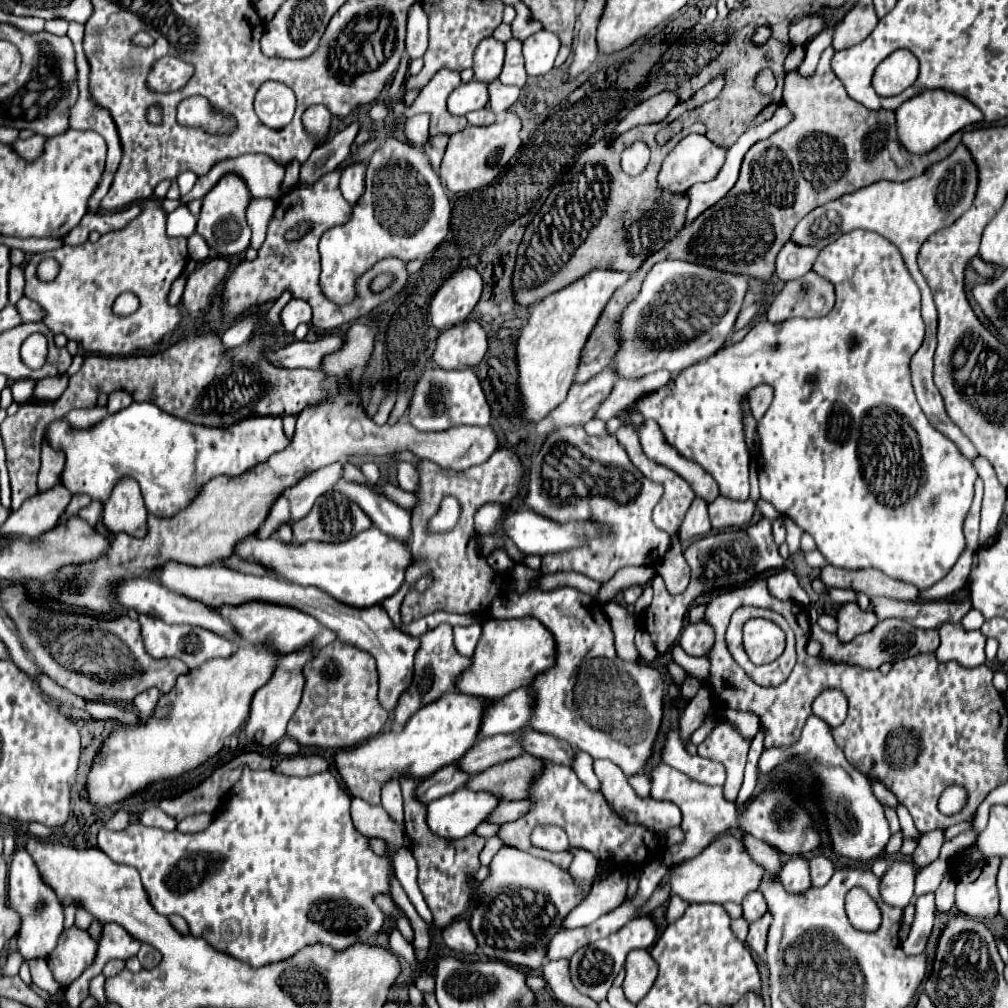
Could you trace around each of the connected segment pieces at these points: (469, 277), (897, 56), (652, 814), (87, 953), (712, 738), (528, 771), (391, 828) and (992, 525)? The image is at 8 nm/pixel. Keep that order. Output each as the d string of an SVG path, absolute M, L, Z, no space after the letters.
M469 266L459 270L437 290L431 300L429 316L433 320L433 326L439 330L447 330L463 322L479 302L481 292L483 278L475 268Z
M899 48L889 54L873 74L873 88L879 96L901 94L907 86L917 80L919 60L913 52Z
M595 760L593 764L595 768L595 774L601 782L601 792L605 796L605 800L609 802L609 806L619 814L623 816L627 822L631 824L641 824L653 832L663 832L671 826L679 826L681 824L681 810L671 804L671 802L661 802L661 800L655 800L655 798L639 798L633 788L629 786L627 782L627 776L621 772L621 768L609 760Z
M71 926L59 936L55 950L47 956L47 964L57 982L73 982L91 966L95 954L97 940L87 930Z
M729 720L715 722L711 734L699 744L699 756L717 760L727 770L725 780L725 798L735 802L743 784L743 770L747 762L747 752L751 738L745 738L737 732L735 724Z
M521 754L519 758L495 764L481 774L475 774L467 786L475 786L475 790L495 790L495 794L503 794L503 800L527 798L531 780L535 780L545 768L545 762L531 754Z
M351 798L351 816L355 828L363 836L383 838L391 846L409 846L409 838L405 834L404 823L394 822L381 805L369 806L359 798Z
M985 458L973 462L979 478L985 482L985 498L981 508L981 546L991 546L995 542L997 524L1003 520L1003 508L1007 502L1007 490L997 482L993 466Z

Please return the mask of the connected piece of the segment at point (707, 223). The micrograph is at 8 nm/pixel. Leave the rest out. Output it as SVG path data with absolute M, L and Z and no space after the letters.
M829 46L823 54L821 60L817 64L817 70L813 76L801 76L799 72L791 72L785 78L785 90L783 90L783 104L791 110L793 120L779 128L775 134L771 134L767 140L761 140L757 144L753 144L749 148L749 152L743 158L741 164L741 174L737 184L729 190L729 194L725 198L721 198L715 206L711 206L709 210L705 210L693 224L685 224L683 230L677 234L677 238L673 238L663 250L651 254L651 258L647 258L647 262L643 262L643 266L639 268L637 274L631 276L631 280L627 284L623 284L611 298L611 302L605 306L603 310L603 318L599 318L597 326L595 326L595 334L591 334L591 338L587 340L587 346L583 350L583 362L579 364L579 374L575 376L575 382L587 382L589 378L593 378L595 374L599 374L605 366L611 364L611 360L615 358L621 338L619 338L619 328L617 322L623 314L623 310L627 308L629 302L635 300L635 296L641 290L641 284L647 276L647 272L661 260L685 260L685 262L699 262L699 264L709 264L715 266L719 270L727 270L727 272L737 272L737 274L749 274L761 280L769 280L773 270L775 270L775 258L779 254L779 250L785 246L785 242L791 238L793 228L797 226L797 222L809 214L813 208L823 206L843 194L855 192L863 186L869 186L877 180L909 180L919 176L921 172L925 172L925 168L929 168L931 164L947 158L955 146L961 142L961 132L953 134L949 138L949 146L937 146L935 150L915 156L915 166L911 164L899 164L891 152L889 152L889 140L893 136L895 130L895 112L893 110L869 110L863 104L855 102L843 82L839 78L835 78L835 72L831 68L831 58L835 48Z

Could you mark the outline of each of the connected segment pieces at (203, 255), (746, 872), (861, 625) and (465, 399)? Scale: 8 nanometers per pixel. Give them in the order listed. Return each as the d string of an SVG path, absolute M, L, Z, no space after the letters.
M197 232L189 238L189 256L195 262L205 262L209 258L209 246L207 246L205 238L199 236Z
M723 834L715 838L701 854L695 858L683 860L681 864L675 864L669 868L669 872L663 876L659 886L669 884L671 896L679 896L689 904L703 904L703 902L715 902L715 904L725 904L725 902L735 902L741 904L741 900L751 892L759 888L761 876L765 868L755 864L749 854L745 852L741 840Z
M845 602L837 612L837 636L841 642L849 642L851 638L871 630L875 626L877 616L871 610L861 610L857 602Z
M471 368L463 370L425 370L421 380L415 384L415 394L409 406L411 424L423 432L439 432L453 426L487 426L491 422L491 406L485 398L479 378Z

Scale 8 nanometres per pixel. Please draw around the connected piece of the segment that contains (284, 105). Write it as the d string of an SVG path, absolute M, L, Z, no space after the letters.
M265 82L257 92L255 112L269 128L283 128L295 114L295 92L283 82Z

